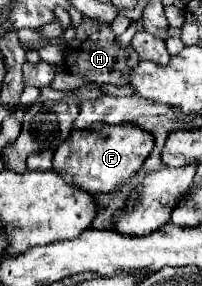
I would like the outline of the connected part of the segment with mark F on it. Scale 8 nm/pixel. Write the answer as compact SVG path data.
M102 123L102 127L92 127L90 131L70 131L70 135L58 145L52 165L66 183L84 189L90 195L114 193L140 171L144 159L152 153L152 147L152 135L142 131L140 127L134 127L132 123Z

